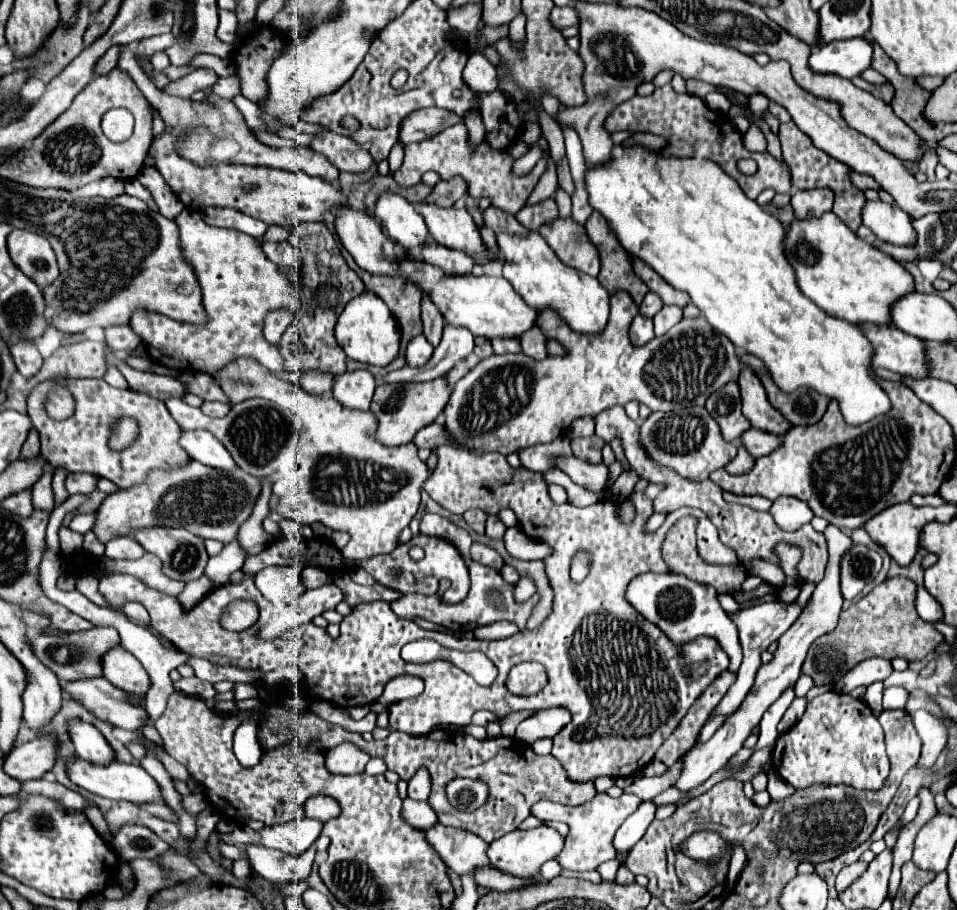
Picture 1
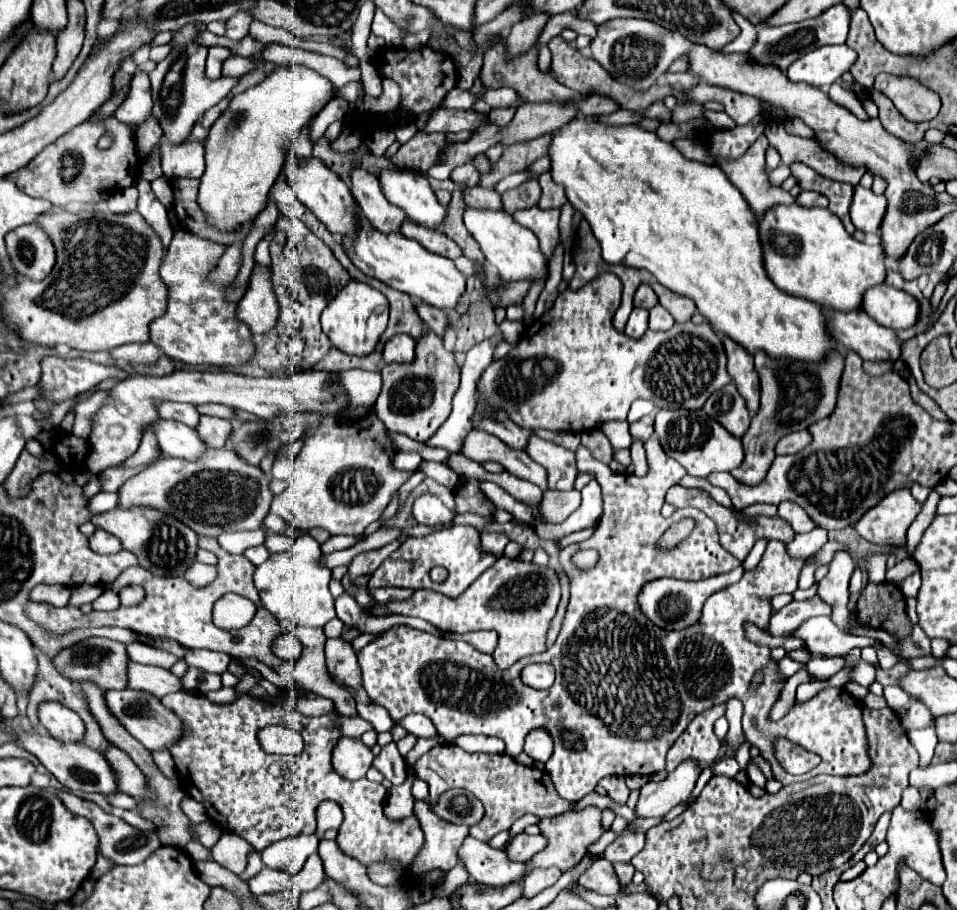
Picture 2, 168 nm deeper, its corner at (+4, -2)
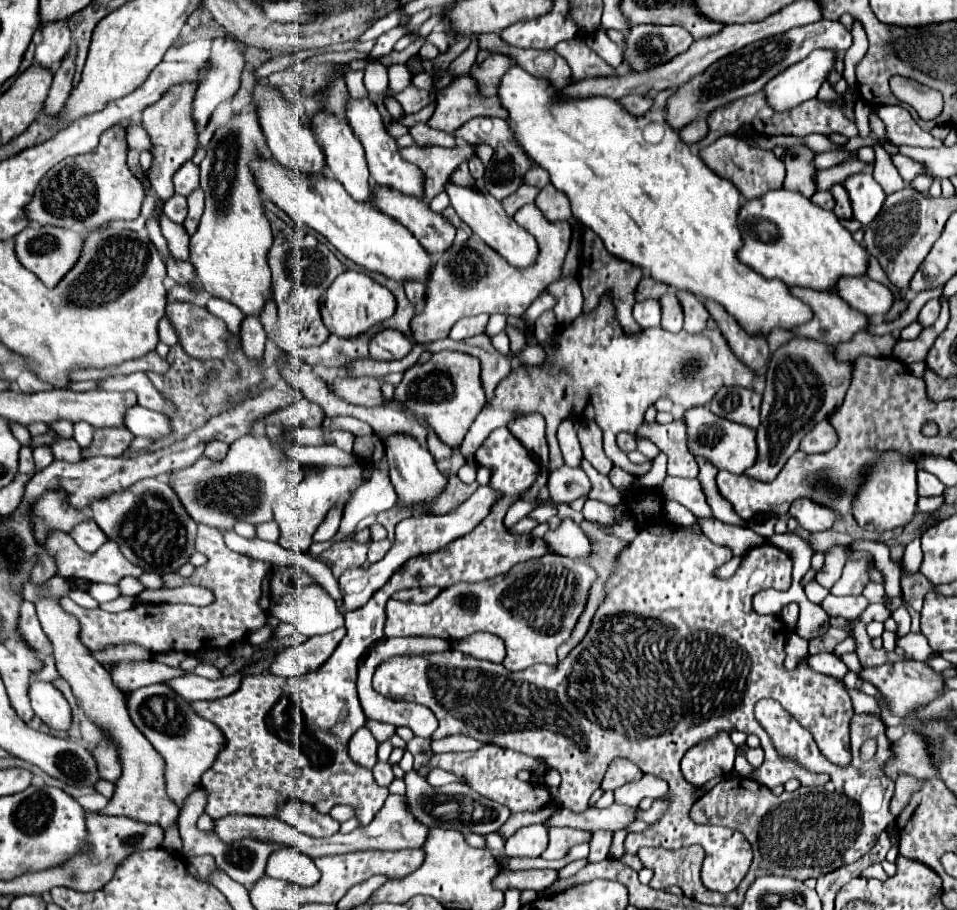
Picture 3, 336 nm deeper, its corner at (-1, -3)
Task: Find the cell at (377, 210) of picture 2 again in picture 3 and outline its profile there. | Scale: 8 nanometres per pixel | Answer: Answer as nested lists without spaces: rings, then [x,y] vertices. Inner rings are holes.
[[[320,112],[314,118],[314,134],[318,136],[324,154],[328,156],[328,170],[330,176],[334,176],[352,198],[358,198],[358,202],[372,202],[374,194],[372,194],[372,184],[370,184],[370,170],[366,166],[366,156],[362,150],[362,142],[358,142],[358,138],[354,136],[354,132],[350,130],[350,126],[346,122],[336,120],[334,116],[330,116],[328,112]]]

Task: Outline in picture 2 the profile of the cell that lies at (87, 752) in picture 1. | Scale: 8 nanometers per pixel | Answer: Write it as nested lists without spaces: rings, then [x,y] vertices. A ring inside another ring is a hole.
[[[57,701],[39,703],[37,717],[47,733],[61,741],[81,741],[85,733],[85,725],[79,715]]]

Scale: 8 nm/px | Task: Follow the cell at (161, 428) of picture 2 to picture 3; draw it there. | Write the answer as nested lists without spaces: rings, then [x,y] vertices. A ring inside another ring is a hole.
[[[132,406],[126,412],[126,428],[134,434],[134,436],[142,436],[148,440],[162,440],[166,436],[172,434],[172,422],[154,410],[146,410],[142,406]]]

